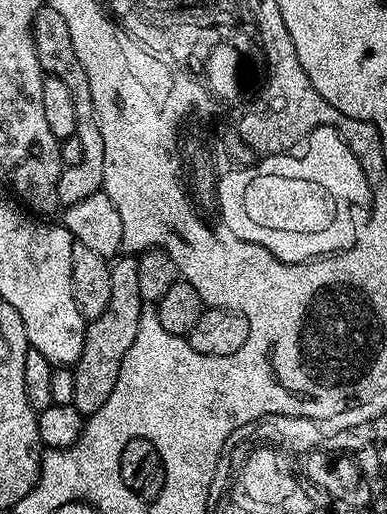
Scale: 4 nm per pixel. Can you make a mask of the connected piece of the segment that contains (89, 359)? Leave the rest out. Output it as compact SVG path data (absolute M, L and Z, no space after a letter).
M124 255L115 264L111 266L110 303L106 303L106 311L102 311L102 315L87 322L82 343L82 355L74 366L72 404L76 406L81 415L96 413L98 407L102 407L102 403L106 403L106 399L110 399L110 391L114 391L114 383L118 383L118 375L122 371L122 359L126 355L126 351L130 351L130 347L138 344L139 337L136 336L140 333L140 308L142 308L138 291L140 262L135 256Z

